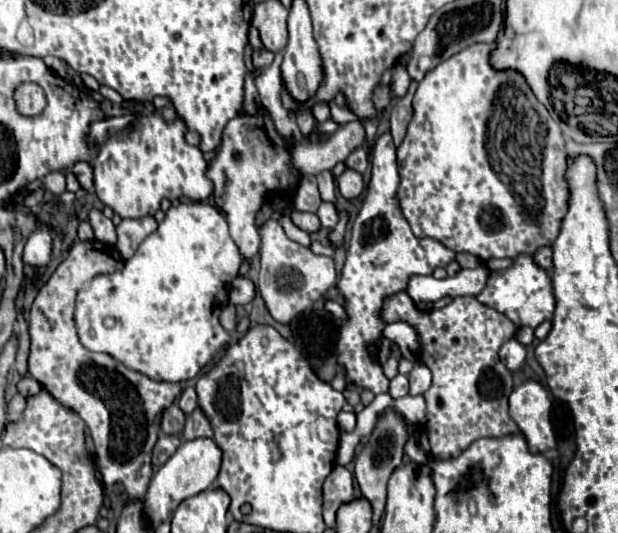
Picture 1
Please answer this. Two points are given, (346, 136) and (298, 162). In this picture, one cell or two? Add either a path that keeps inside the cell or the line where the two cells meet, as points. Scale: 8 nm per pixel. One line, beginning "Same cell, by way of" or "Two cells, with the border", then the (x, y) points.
Same cell, by way of (322, 152)

